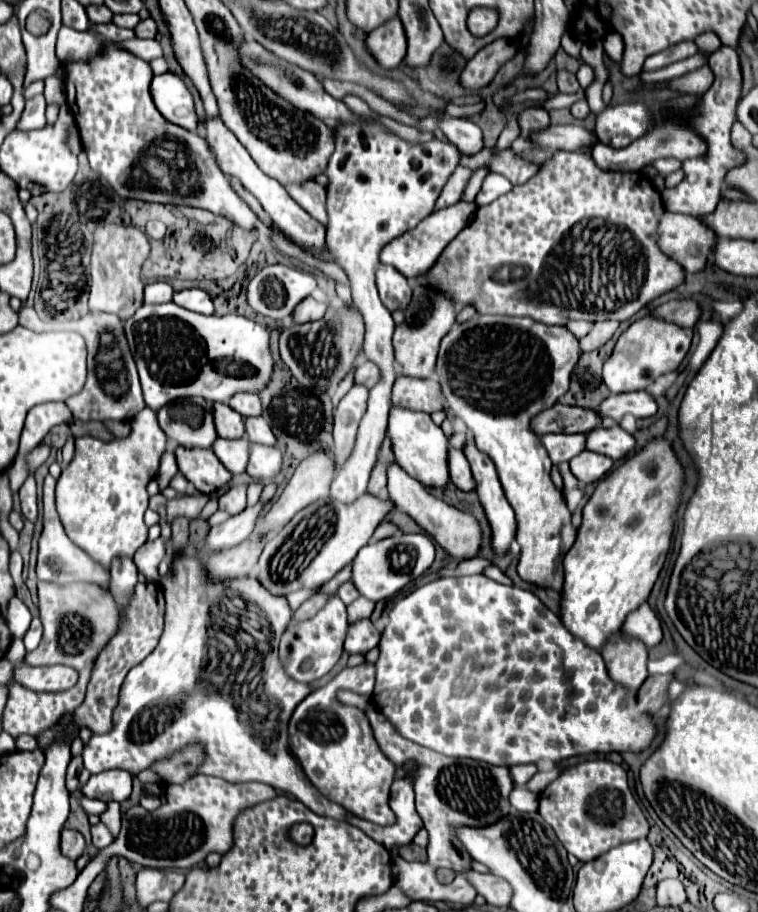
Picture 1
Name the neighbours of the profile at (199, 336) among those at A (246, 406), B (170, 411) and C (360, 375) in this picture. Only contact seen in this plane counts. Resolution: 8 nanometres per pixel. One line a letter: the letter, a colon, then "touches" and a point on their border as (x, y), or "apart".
A: touches (241, 391)
B: touches (184, 397)
C: apart

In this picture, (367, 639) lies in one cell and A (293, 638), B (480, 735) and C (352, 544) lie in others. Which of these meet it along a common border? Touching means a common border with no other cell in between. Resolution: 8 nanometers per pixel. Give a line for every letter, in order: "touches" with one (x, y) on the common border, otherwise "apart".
A: touches (345, 638)
B: touches (380, 638)
C: apart

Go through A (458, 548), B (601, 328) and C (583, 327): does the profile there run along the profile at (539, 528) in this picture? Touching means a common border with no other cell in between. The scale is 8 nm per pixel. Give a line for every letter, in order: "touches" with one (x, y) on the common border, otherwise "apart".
A: apart
B: touches (579, 346)
C: touches (571, 332)

